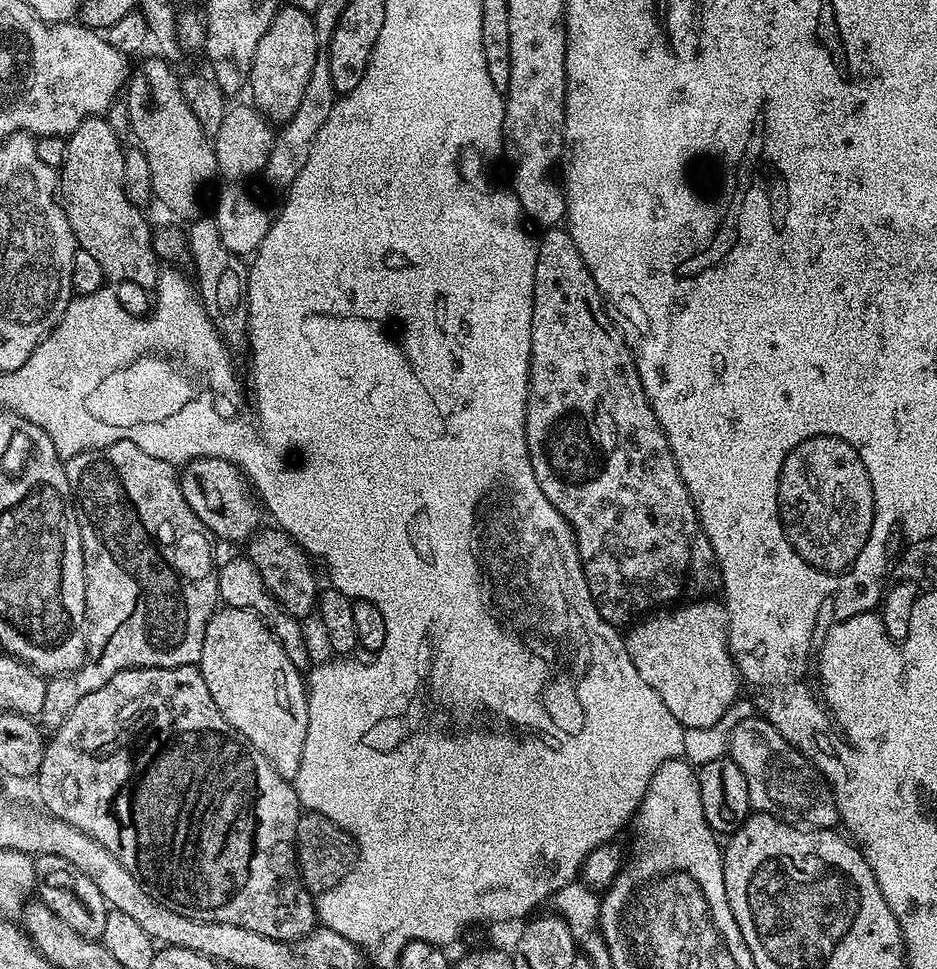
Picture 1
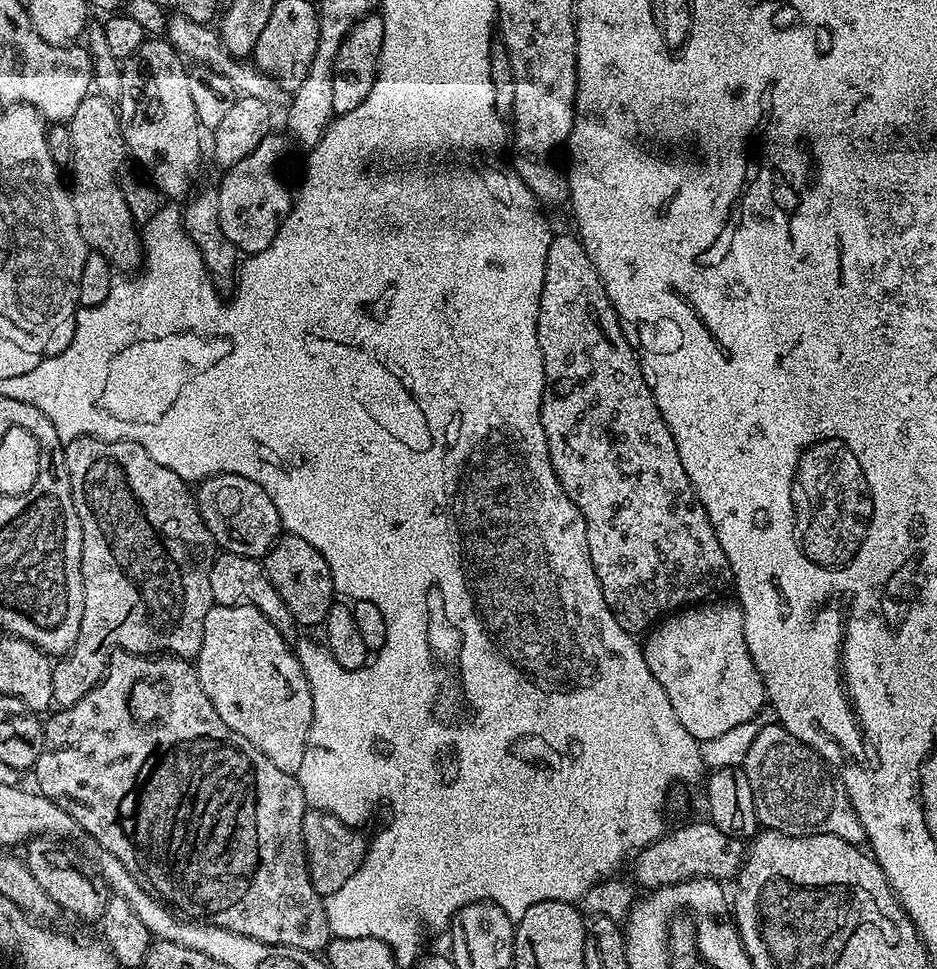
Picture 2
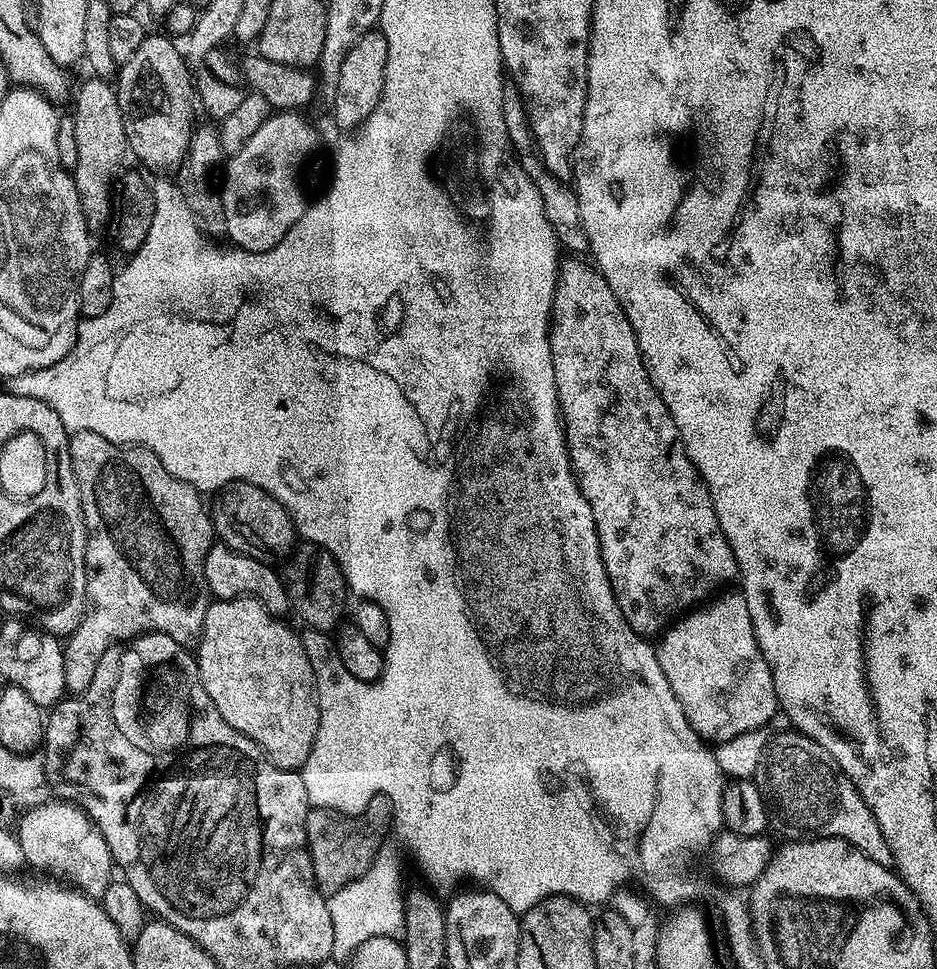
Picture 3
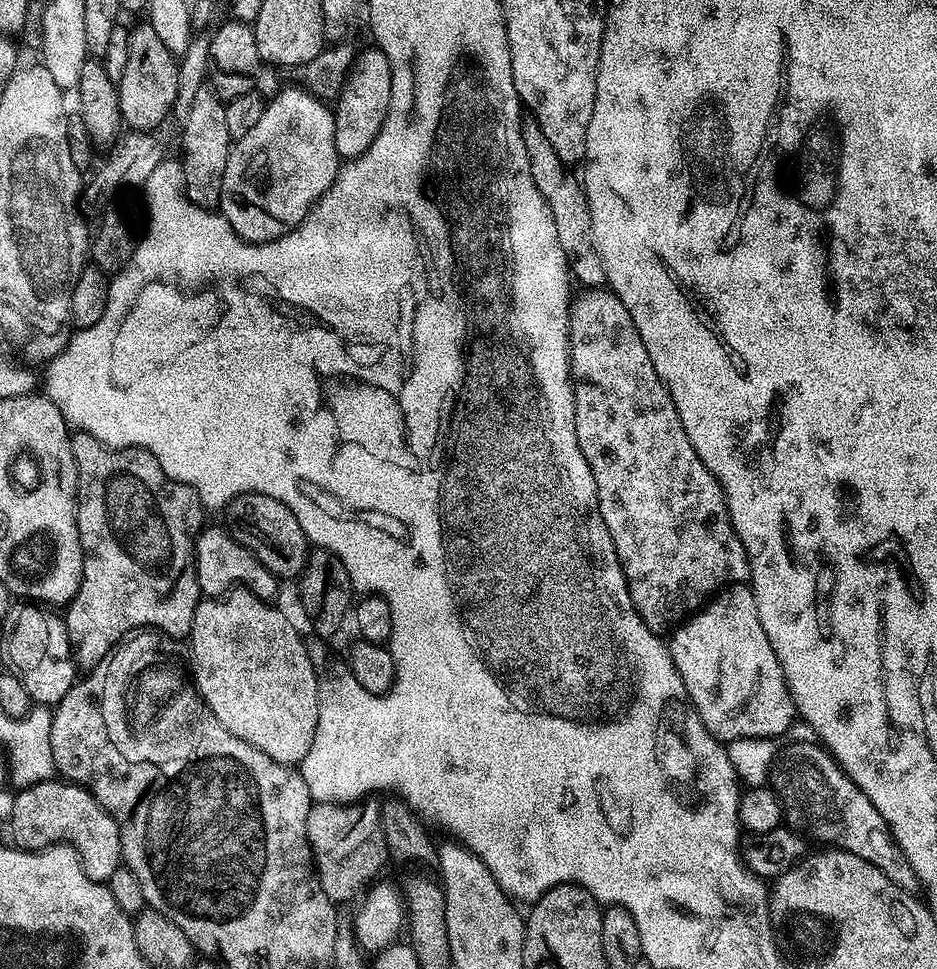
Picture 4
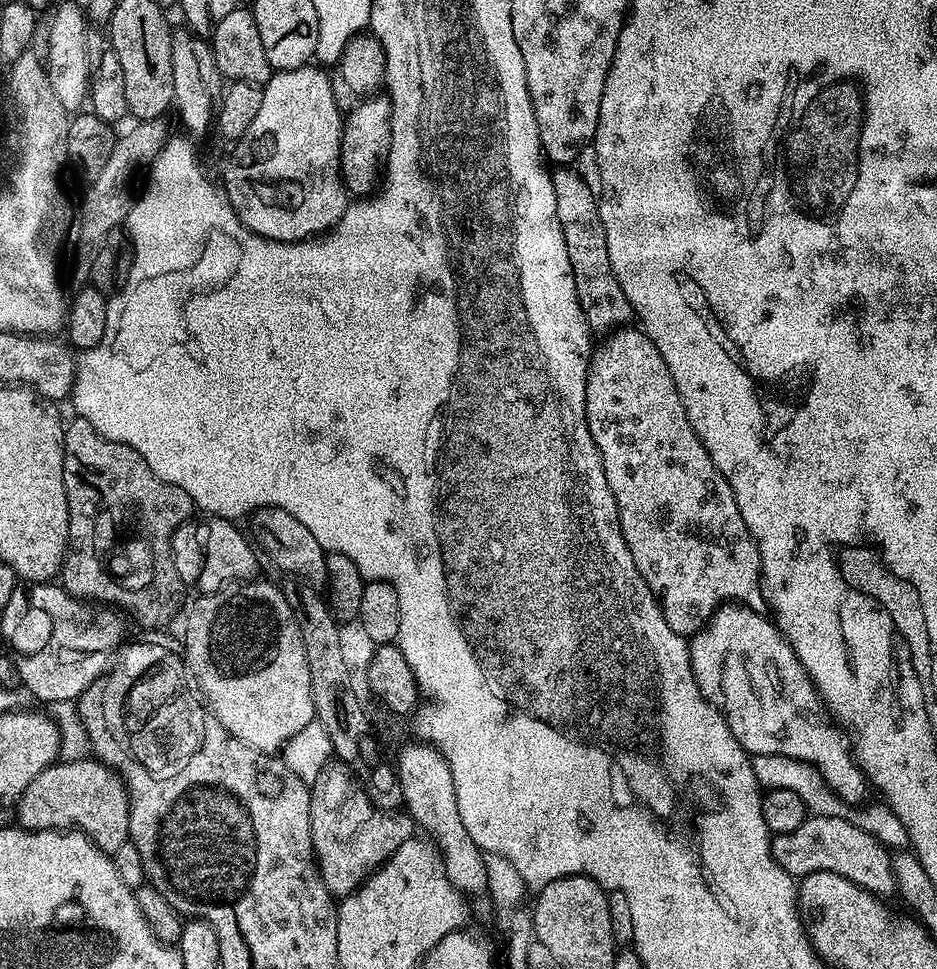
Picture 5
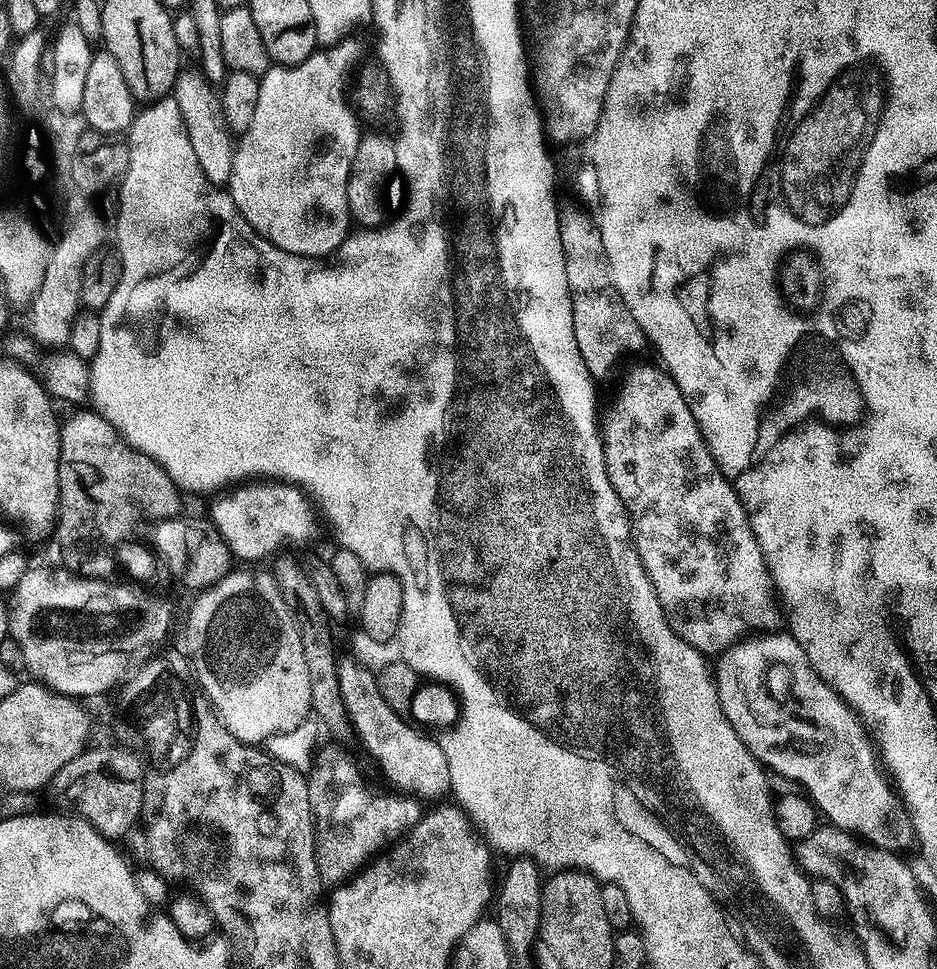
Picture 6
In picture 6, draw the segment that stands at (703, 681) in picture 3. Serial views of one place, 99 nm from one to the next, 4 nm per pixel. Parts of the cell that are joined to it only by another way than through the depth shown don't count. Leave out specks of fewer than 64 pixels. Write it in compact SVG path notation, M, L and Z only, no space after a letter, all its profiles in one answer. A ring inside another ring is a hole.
M768 630L763 634L745 635L720 652L715 660L714 679L722 714L726 714L730 726L734 726L734 734L742 738L750 754L754 754L765 769L804 783L819 811L828 815L829 825L844 828L869 844L895 853L911 844L913 847L912 819L878 759L868 729L832 685L810 666L806 650L802 650L791 632Z

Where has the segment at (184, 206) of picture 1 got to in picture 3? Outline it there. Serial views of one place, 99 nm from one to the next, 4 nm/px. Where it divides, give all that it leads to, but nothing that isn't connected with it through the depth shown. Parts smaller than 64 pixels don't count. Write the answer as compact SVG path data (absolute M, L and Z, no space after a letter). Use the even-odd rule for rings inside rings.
M145 35L142 46L138 46L130 62L119 65L114 80L118 106L124 115L128 147L131 155L140 156L145 169L175 169L188 153L194 127L194 84L190 79L190 67L178 54L173 41L164 36Z

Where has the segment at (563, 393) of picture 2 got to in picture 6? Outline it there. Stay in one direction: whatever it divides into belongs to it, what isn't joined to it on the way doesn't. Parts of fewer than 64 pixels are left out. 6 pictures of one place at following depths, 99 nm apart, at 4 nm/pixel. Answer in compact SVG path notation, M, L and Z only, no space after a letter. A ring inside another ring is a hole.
M659 363L636 364L625 374L612 405L605 412L603 409L602 439L606 474L628 512L638 558L658 594L668 625L705 654L722 652L751 630L775 629L779 620L781 623L782 608L746 510L714 462L682 390Z

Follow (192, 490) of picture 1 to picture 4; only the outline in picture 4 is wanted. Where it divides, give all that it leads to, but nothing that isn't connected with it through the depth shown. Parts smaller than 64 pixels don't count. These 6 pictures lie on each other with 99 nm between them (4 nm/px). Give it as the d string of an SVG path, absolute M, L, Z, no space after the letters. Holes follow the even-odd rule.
M247 492L236 496L226 509L228 521L226 527L237 542L246 546L281 581L295 581L303 572L308 554L310 541L308 535L298 526L298 518L290 514L290 510L278 498L270 498L266 494Z

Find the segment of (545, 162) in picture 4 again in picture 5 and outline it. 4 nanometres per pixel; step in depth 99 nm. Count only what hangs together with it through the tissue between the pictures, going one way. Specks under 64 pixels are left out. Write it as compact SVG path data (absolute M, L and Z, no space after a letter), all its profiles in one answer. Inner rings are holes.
M556 166L551 169L556 217L562 226L562 238L566 238L566 254L570 254L570 270L574 274L578 302L586 314L588 326L593 330L610 330L615 326L627 325L634 313L610 266L610 250L606 246L606 230L602 226L597 193L593 185L591 188L576 170L572 166Z

